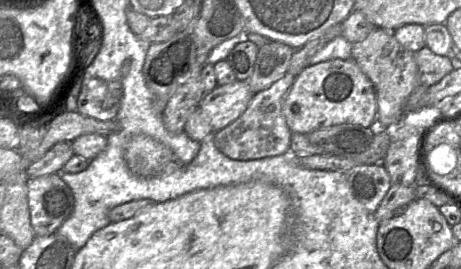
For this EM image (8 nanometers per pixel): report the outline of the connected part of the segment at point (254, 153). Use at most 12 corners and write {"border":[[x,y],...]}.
{"border":[[288,72],[254,93],[247,109],[213,133],[236,160],[279,156],[292,131],[284,98]]}

